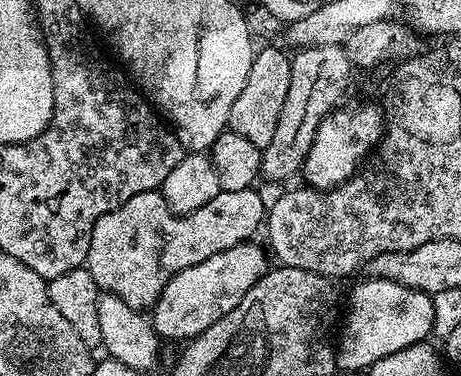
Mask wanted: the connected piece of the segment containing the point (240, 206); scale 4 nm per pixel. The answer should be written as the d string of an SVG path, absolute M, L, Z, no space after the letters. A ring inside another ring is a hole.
M255 187L246 190L226 190L219 192L206 206L194 210L190 214L180 216L172 212L159 191L134 194L130 202L122 202L118 210L110 210L110 214L102 214L98 222L94 222L94 230L90 234L90 250L86 267L94 278L97 289L109 296L122 298L126 306L137 310L151 309L162 294L166 282L174 278L176 272L186 270L190 266L198 266L198 262L206 262L214 254L222 254L230 246L251 241L256 231L261 231L266 220L266 207Z

